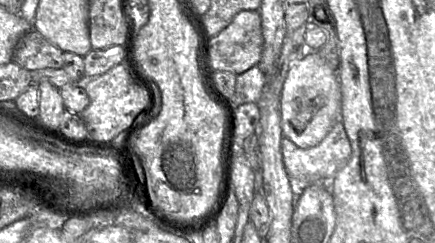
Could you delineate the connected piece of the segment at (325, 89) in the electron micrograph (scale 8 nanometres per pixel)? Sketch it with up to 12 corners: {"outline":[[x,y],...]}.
{"outline":[[317,51],[292,63],[282,135],[316,146],[341,117],[338,72]]}

